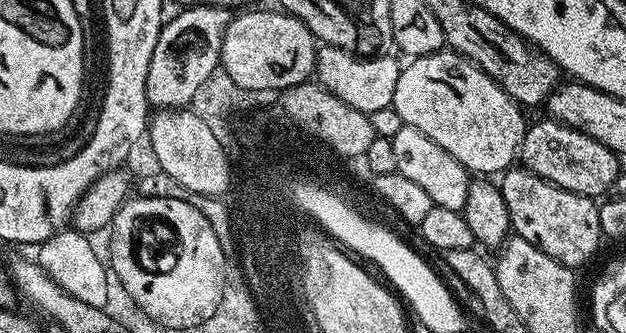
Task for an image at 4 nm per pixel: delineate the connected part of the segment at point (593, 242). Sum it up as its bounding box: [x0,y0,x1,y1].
[497,166,604,270]

